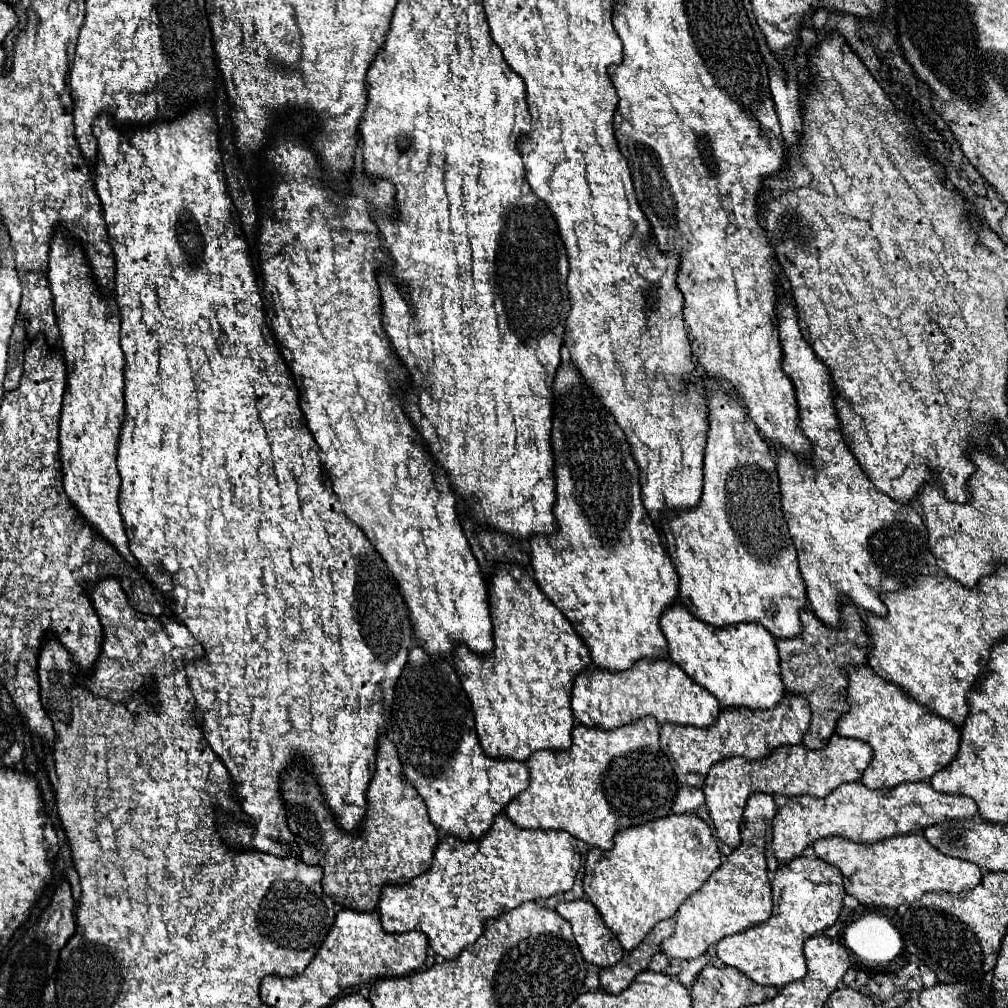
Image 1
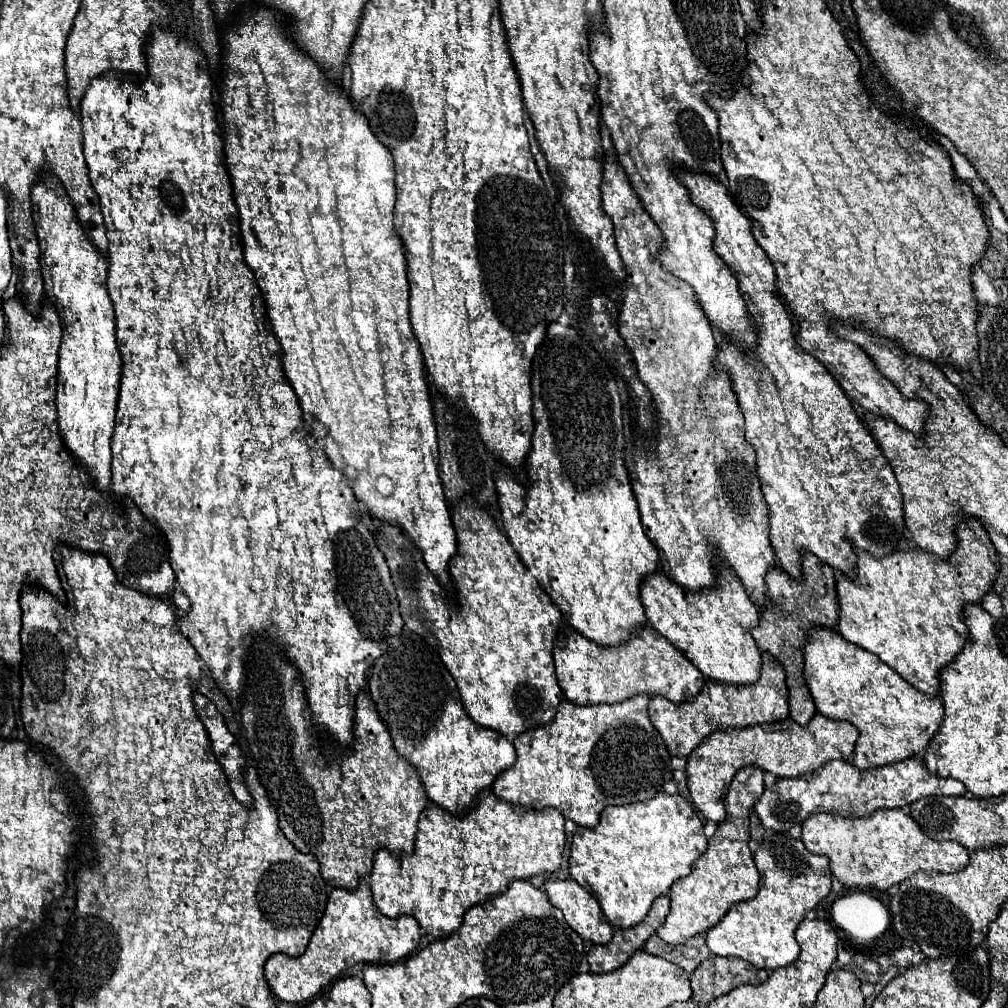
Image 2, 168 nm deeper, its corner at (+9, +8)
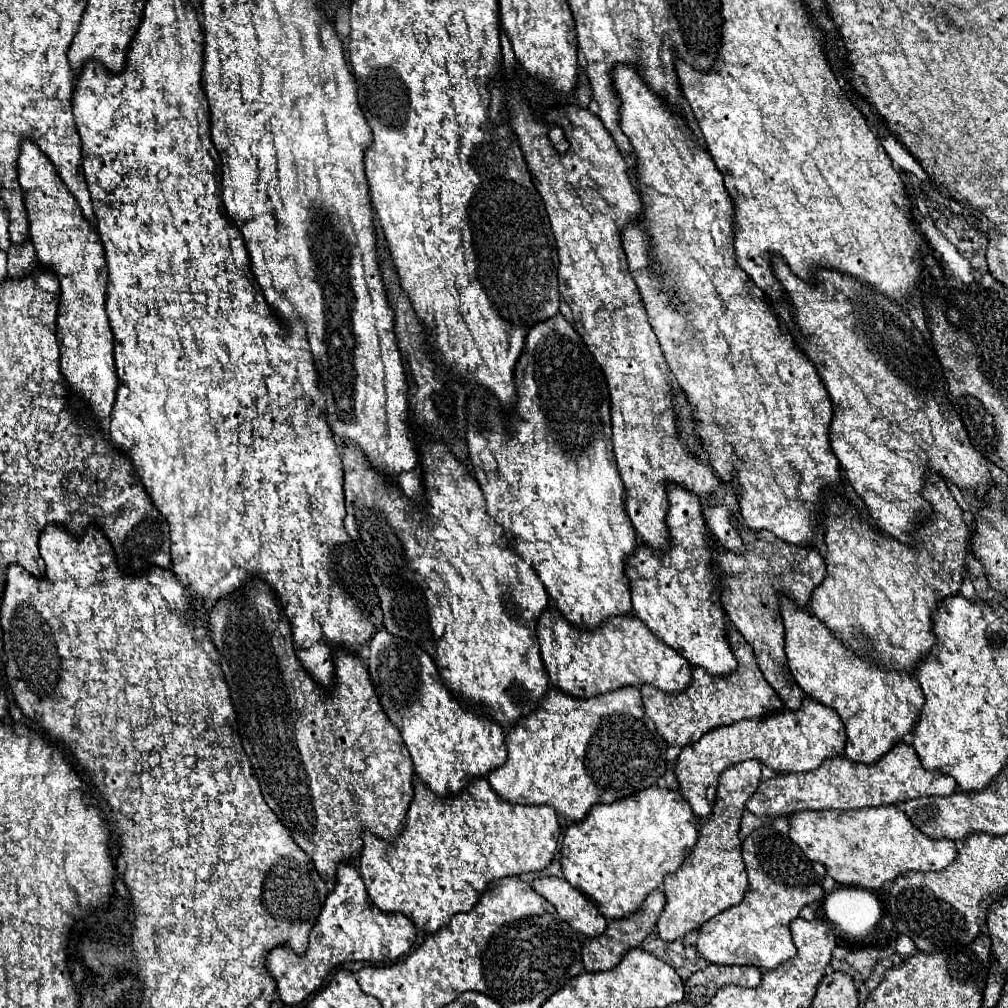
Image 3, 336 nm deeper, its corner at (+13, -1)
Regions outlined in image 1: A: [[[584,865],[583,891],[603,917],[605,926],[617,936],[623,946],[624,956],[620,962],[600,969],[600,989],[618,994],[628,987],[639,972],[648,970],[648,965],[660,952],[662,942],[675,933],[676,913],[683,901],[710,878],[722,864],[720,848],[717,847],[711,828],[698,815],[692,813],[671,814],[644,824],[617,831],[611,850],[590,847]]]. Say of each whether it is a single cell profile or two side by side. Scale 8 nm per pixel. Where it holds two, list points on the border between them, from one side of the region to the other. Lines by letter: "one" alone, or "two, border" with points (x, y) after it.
A: two, border (674, 918), (671, 916), (661, 919), (635, 947), (624, 951)

